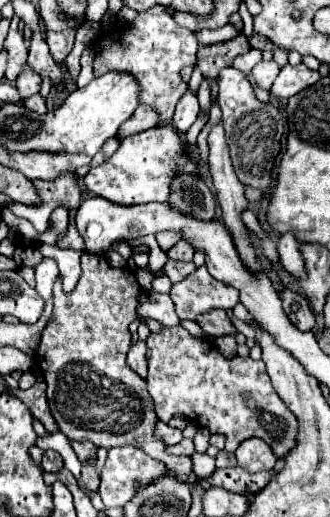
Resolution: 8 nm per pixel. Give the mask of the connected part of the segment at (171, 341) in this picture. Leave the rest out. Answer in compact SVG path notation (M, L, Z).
M165 328L161 334L149 334L147 362L147 388L155 412L163 422L179 414L197 422L197 426L225 434L227 452L235 452L237 446L251 436L263 438L275 450L277 458L285 456L291 446L295 446L297 420L275 392L263 360L225 358L219 350L215 352L211 342L191 336L185 328Z

